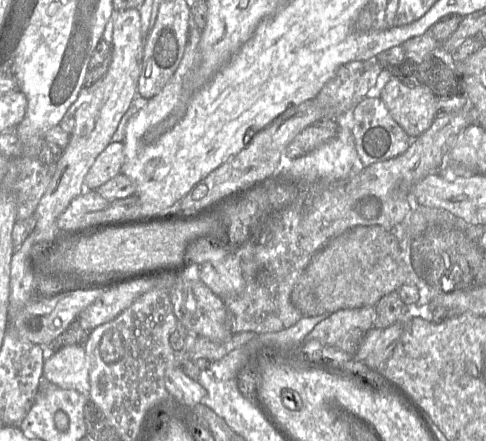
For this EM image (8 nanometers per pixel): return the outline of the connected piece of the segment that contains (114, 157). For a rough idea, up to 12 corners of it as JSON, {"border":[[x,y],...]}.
{"border":[[123,142],[111,143],[98,155],[84,188],[98,187],[121,173]]}

